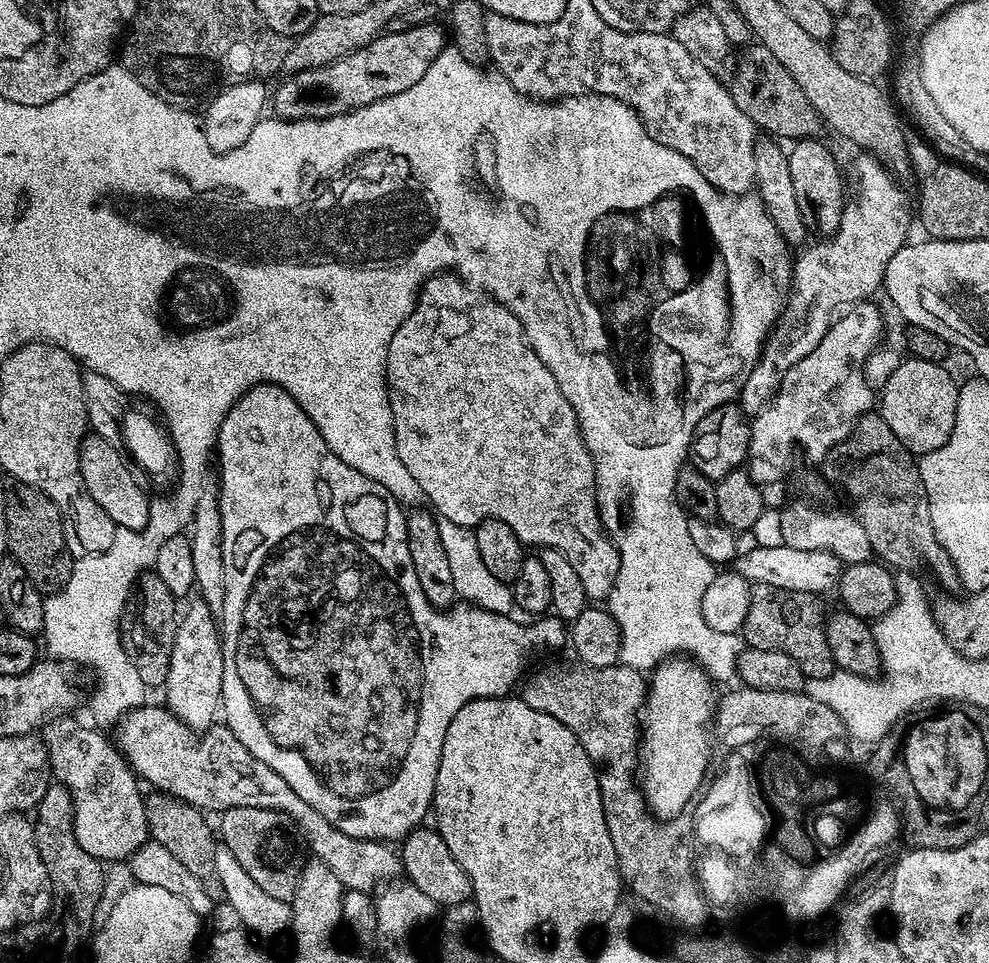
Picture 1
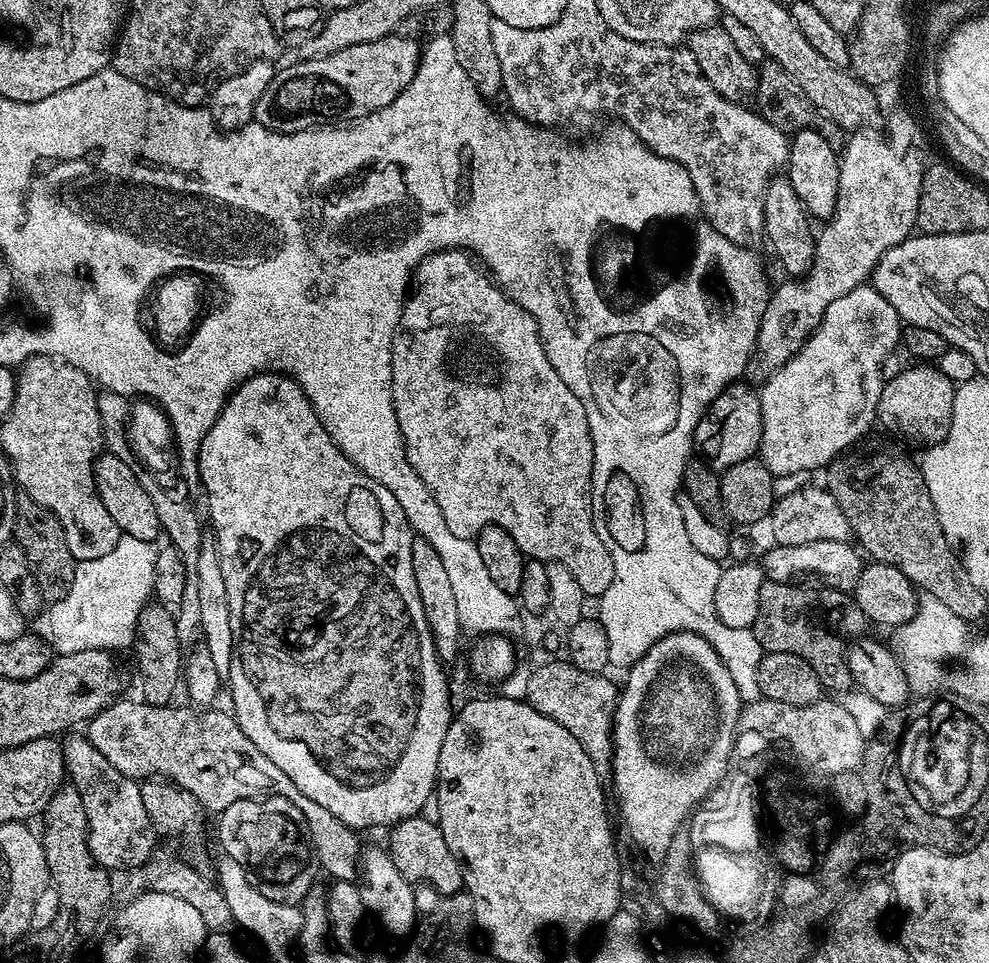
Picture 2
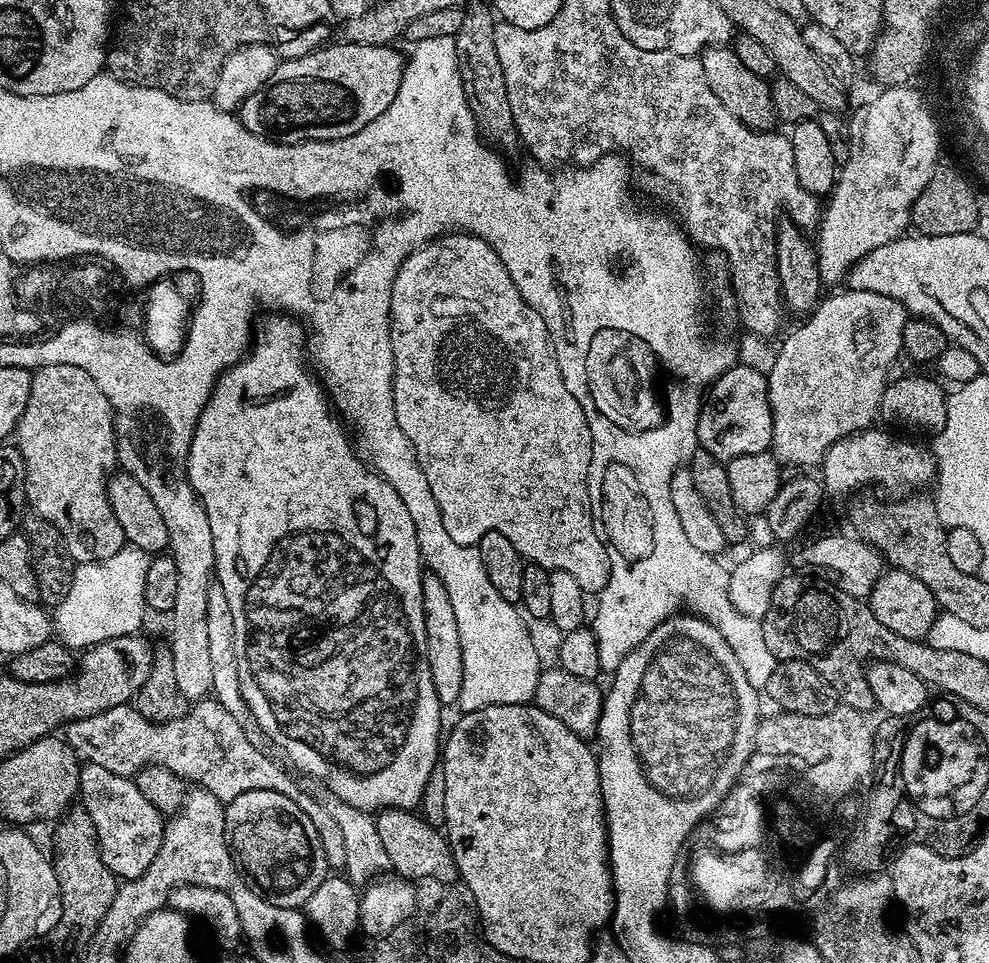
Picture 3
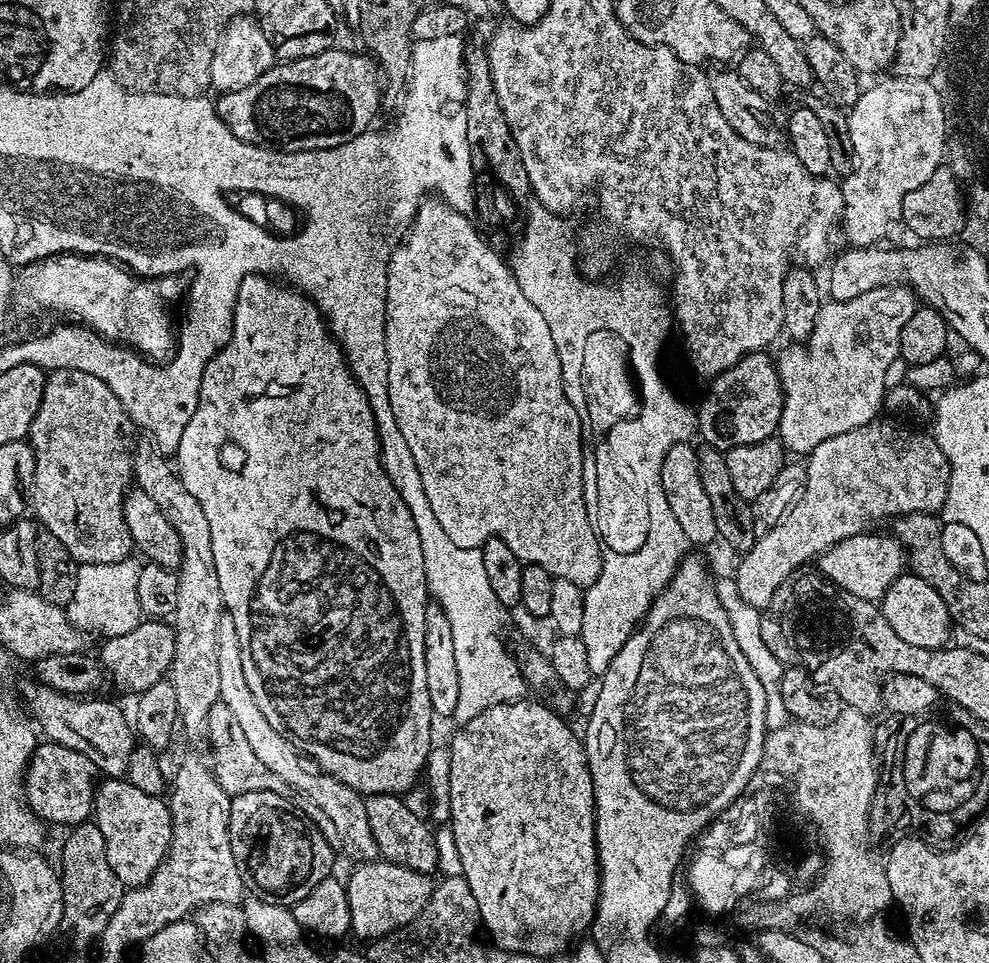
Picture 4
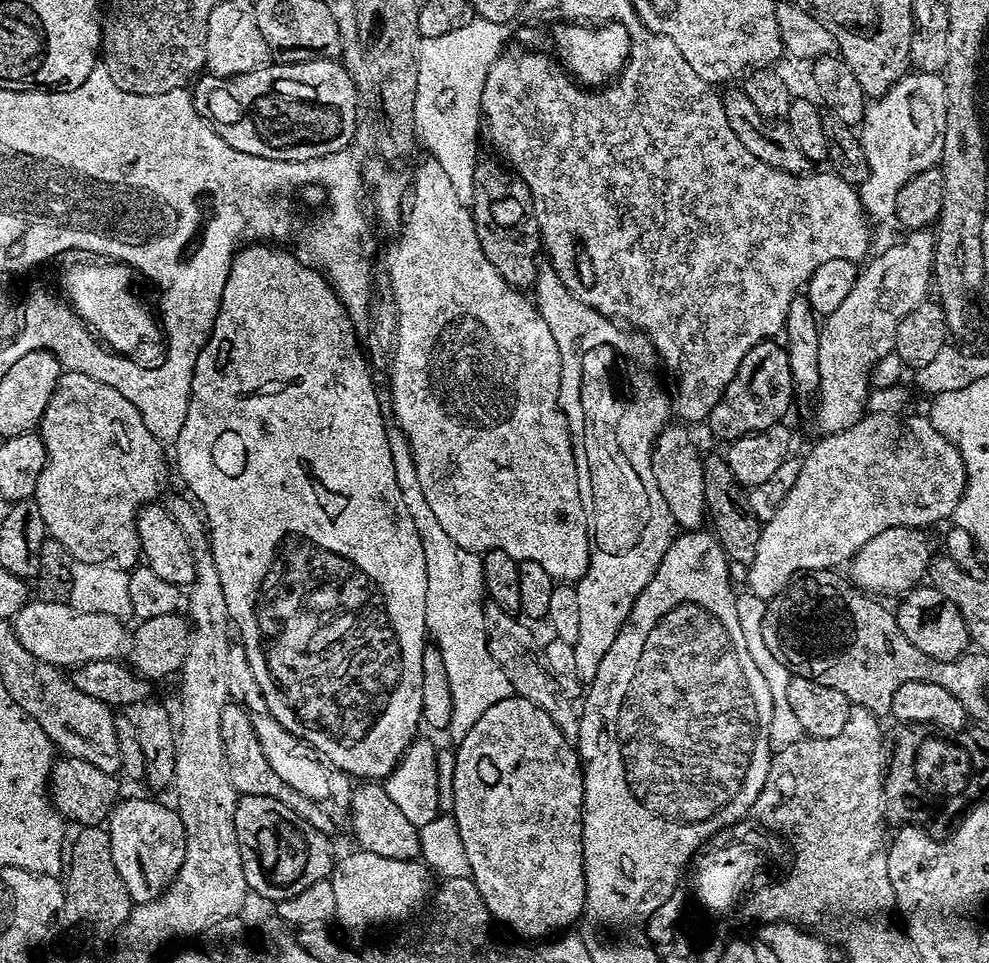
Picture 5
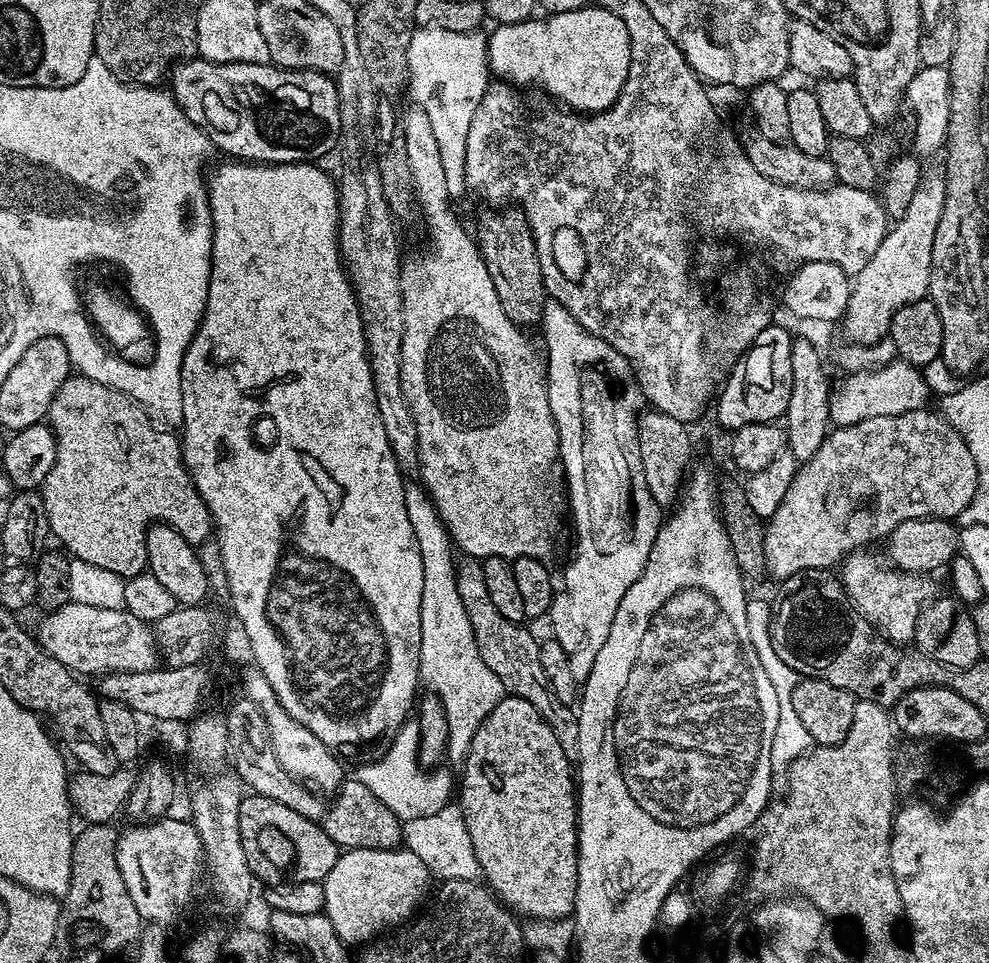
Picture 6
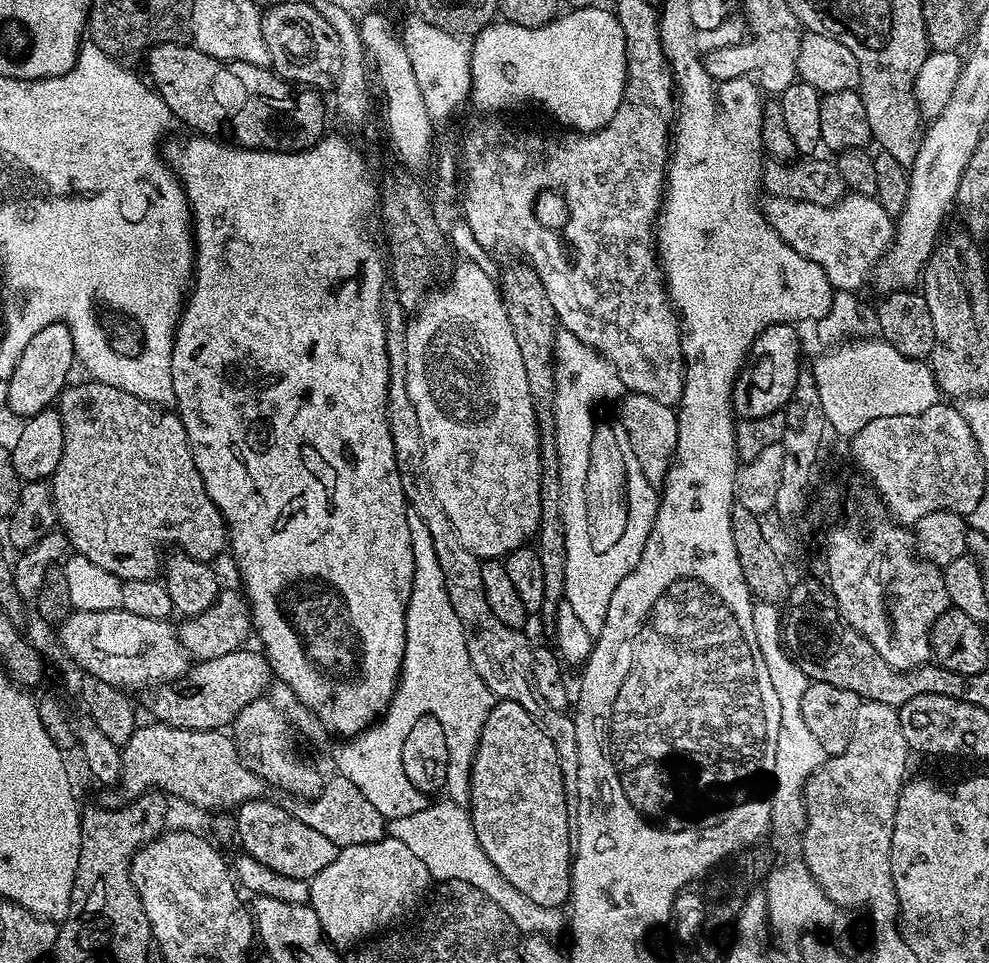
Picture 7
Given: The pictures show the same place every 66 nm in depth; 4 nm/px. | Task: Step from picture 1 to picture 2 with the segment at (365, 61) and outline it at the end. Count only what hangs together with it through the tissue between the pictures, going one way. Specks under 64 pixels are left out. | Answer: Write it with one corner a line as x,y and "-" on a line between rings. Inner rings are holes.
393,34
378,38
378,42
362,42
362,46
346,46
329,56
313,60
297,59
289,68
280,68
266,86
262,98
258,98
254,113
255,123
275,132
301,132
313,126
336,126
341,122
355,122
363,116
390,106
416,76
420,66
422,44
419,39

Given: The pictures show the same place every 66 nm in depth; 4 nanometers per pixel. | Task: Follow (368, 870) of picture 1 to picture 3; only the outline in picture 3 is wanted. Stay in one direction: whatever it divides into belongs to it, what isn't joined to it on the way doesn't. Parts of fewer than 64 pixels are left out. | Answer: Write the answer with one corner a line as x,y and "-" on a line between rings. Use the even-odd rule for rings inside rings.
215,698
195,701
189,708
192,709
188,713
185,711
169,719
153,722
146,719
135,706
128,704
114,706
90,718
73,720
67,725
66,739
81,757
88,756
84,758
114,774
135,777
136,773
146,766
157,764
178,774
186,782
210,790
210,794
225,802
238,798
238,794
246,794
250,790
274,790
278,794
286,794
286,798
290,798
290,802
298,802
298,806
302,806
302,811
310,817
310,822
314,822
314,830
318,830
318,838
322,838
322,850
326,850
329,869
343,869
346,862
346,846
342,844
342,830
338,828
338,822
334,822
333,815
326,811
326,806
319,804
307,787
299,788
266,753
259,752
254,741
242,730
242,726
234,722
233,716

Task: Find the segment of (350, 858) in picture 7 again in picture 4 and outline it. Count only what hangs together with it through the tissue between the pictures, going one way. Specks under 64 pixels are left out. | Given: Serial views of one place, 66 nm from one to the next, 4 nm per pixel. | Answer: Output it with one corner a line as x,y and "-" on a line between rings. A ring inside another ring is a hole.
383,858
360,862
353,868
356,869
346,876
352,923
350,932
353,937
361,936
364,942
381,940
418,918
434,887
433,881
428,881
431,879
425,873
391,864

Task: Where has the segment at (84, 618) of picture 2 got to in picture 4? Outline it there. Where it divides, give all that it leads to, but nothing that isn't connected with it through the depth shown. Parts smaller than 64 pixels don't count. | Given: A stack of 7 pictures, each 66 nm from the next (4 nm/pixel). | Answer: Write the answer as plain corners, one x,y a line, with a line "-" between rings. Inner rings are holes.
129,558
113,564
82,564
76,570
76,596
80,600
80,616
92,620
92,628
100,638
126,634
134,630
142,619
138,606
138,574
135,559

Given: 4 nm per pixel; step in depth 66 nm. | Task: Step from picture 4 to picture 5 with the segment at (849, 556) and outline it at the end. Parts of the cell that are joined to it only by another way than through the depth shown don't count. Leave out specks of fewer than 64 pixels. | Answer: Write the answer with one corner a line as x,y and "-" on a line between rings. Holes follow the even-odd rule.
906,526
882,530
882,534
870,538
870,542
866,542
866,546
862,546
862,550
858,550
852,557
850,561
852,583
869,594
879,594
881,597
892,596
895,592
904,594
917,587
923,581
920,579
923,576
925,579
929,575
934,559
932,540
928,534
925,529

